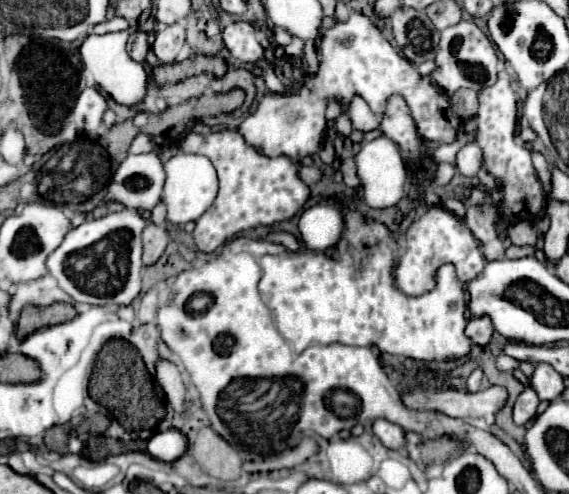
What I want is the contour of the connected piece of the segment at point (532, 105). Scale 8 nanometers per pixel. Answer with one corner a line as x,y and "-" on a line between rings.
543,86
531,90
519,108
518,117
523,117
528,121
528,125
537,132
541,139
547,142
544,143
546,147
553,147
549,132
547,132
547,127
543,122
543,112
541,112
543,110
543,102
541,102
543,92
545,92

